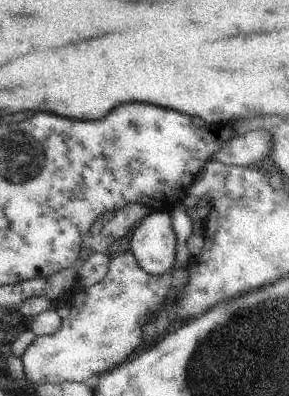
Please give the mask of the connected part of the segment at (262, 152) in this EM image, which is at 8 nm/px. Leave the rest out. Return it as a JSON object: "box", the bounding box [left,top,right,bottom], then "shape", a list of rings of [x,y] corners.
{"box":[210,130,272,168],"shape":[[[256,130],[226,140],[210,161],[245,168],[270,157],[270,152],[272,152],[272,132]]]}

